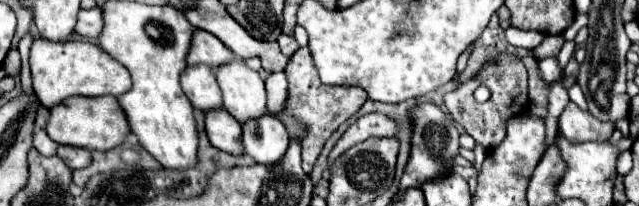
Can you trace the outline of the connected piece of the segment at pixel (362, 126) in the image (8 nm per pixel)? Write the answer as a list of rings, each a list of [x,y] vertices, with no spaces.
[[[367,114],[367,116],[359,118],[343,134],[343,138],[335,144],[335,148],[329,154],[329,164],[333,164],[333,160],[337,156],[341,156],[347,148],[351,148],[351,146],[355,146],[367,138],[383,138],[383,136],[391,138],[395,132],[397,132],[397,124],[391,118],[387,118],[383,114]]]

